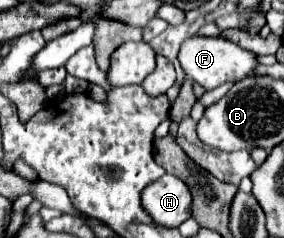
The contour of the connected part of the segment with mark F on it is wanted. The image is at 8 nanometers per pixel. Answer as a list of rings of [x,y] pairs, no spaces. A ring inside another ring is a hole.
[[[192,36],[188,38],[178,54],[180,66],[184,74],[200,84],[206,92],[214,90],[226,82],[240,82],[244,78],[258,78],[256,66],[258,66],[258,56],[254,52],[248,52],[224,38],[202,38],[202,36]]]

